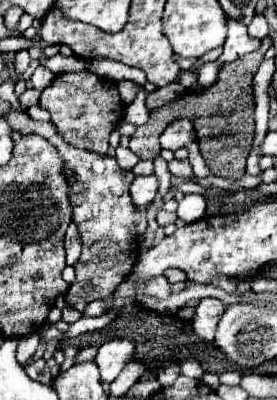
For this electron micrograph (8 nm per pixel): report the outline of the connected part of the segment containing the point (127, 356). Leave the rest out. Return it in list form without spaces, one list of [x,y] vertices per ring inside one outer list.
[[[117,338],[117,340],[105,342],[99,348],[99,354],[95,358],[101,372],[101,382],[107,382],[107,384],[113,382],[117,374],[123,370],[123,366],[133,360],[133,352],[135,352],[135,344],[131,340]]]

